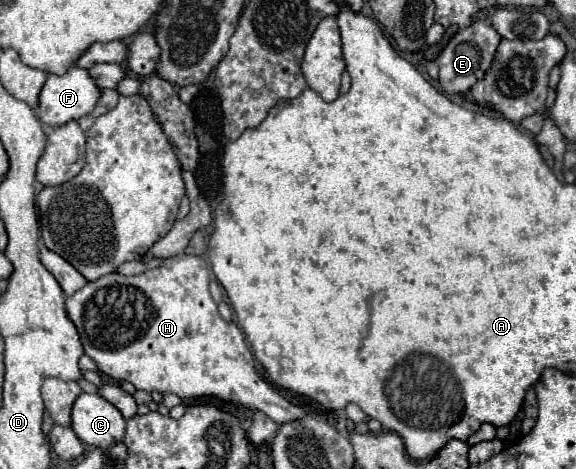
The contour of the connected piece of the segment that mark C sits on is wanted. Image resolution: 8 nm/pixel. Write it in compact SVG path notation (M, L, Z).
M81 394L73 404L73 430L83 444L109 450L123 440L125 418L99 394Z

